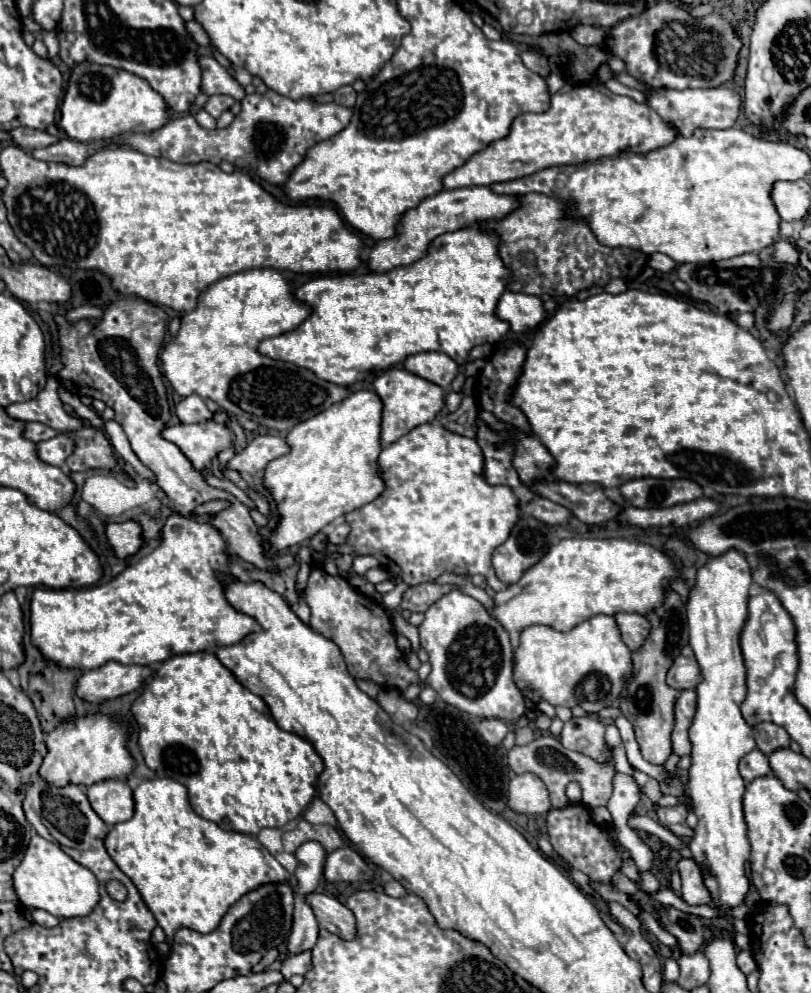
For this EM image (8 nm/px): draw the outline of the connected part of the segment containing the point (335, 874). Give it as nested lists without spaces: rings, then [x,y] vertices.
[[[338,848],[326,858],[324,878],[326,882],[362,882],[372,878],[372,870],[352,848]]]

